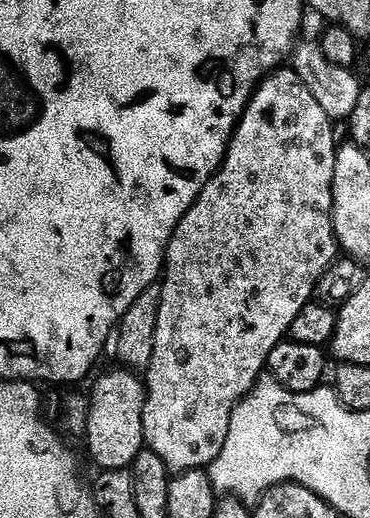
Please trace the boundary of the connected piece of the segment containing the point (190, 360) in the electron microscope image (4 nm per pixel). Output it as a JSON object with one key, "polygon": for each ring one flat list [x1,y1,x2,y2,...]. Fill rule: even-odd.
{"polygon":[[279,69,267,76,255,89,251,102,239,118,239,125,235,129,235,136,227,146,227,156,223,158,223,166,219,172,207,182,205,189,199,194,199,199,181,217,177,229,171,234,167,246,165,270,161,276,162,289,159,312,157,313,157,337,153,345,153,361,145,372,145,386,147,400,143,410,143,441,146,450,157,453,161,461,173,473,180,471,197,471,210,468,211,462,225,449,225,437,229,437,229,421,231,411,244,395,248,395,255,388,264,374,269,353,277,344,288,338,291,326,297,313,305,309,307,303,312,302,315,286,319,284,321,276,337,259,337,244,333,229,333,173,335,172,335,143,336,124,317,105,313,93,309,93,309,85,297,77,293,69]]}

